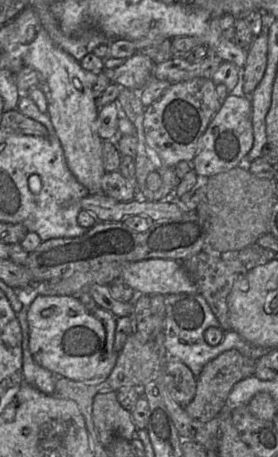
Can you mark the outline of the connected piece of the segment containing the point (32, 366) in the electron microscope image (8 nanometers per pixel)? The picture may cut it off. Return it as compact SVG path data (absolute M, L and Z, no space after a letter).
M27 307L16 313L22 333L22 373L23 382L30 384L39 391L52 395L58 376L37 364L29 351L29 328L27 322Z

